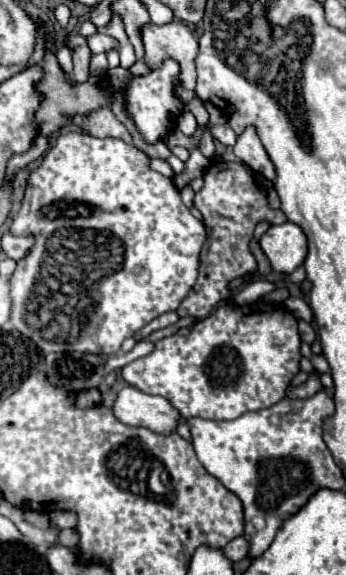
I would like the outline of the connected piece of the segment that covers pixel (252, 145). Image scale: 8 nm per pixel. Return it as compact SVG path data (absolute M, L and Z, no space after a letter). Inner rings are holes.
M247 127L239 137L237 143L233 147L235 155L249 165L255 173L263 175L265 179L273 181L275 179L275 171L273 171L273 163L265 151L265 147L261 145L261 139L257 135L257 131L253 131L253 127Z

